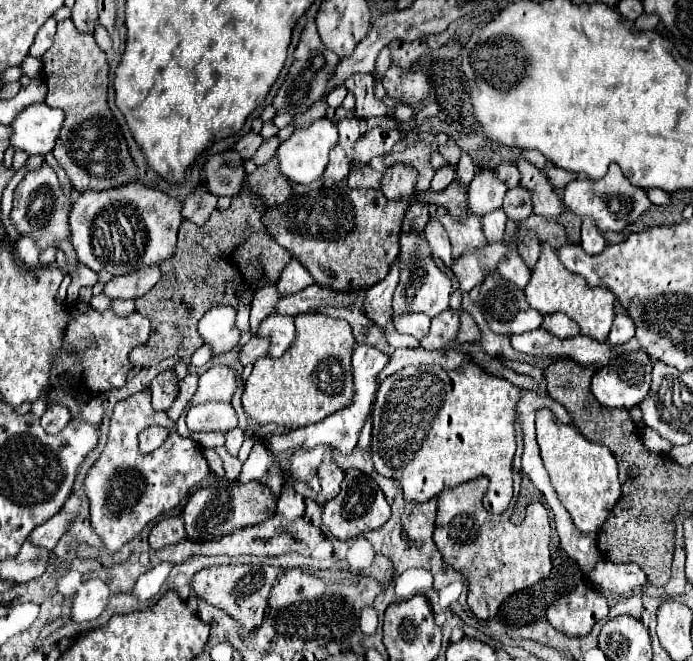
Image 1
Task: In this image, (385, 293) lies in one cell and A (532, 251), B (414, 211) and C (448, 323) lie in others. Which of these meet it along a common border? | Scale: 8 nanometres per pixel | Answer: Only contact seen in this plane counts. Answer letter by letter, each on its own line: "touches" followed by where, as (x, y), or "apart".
A: apart
B: apart
C: apart

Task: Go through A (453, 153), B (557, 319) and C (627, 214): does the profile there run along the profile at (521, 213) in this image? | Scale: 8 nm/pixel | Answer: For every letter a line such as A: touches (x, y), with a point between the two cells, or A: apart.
A: apart
B: apart
C: apart

